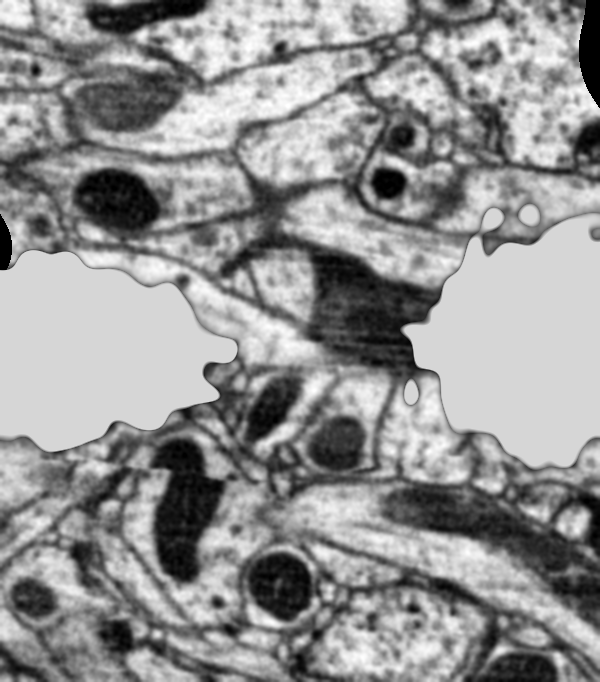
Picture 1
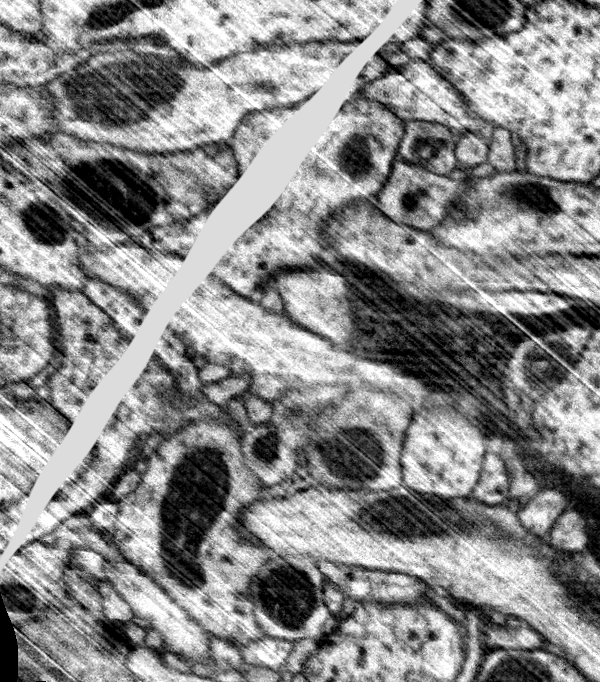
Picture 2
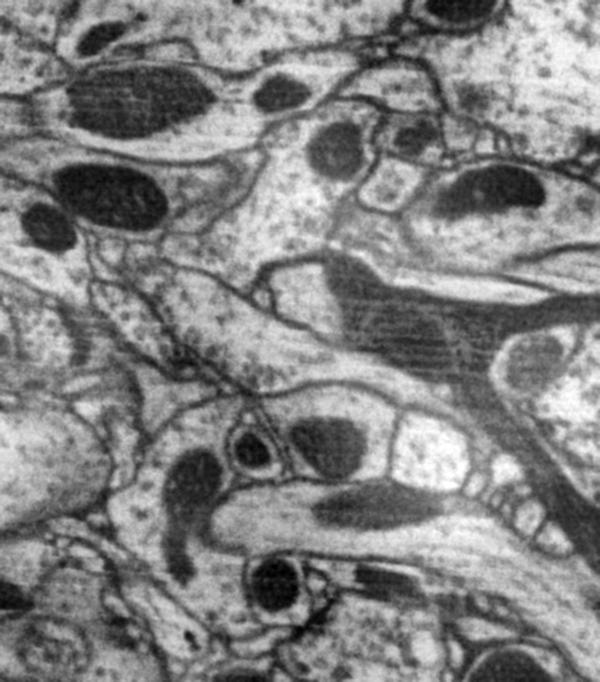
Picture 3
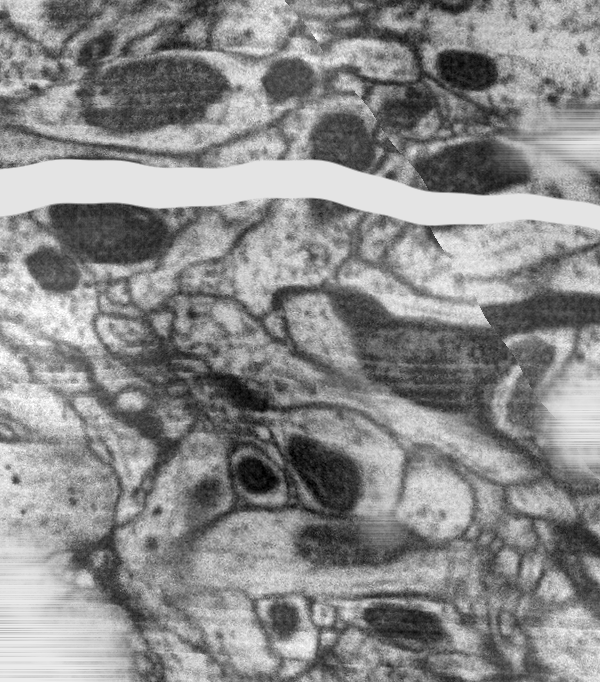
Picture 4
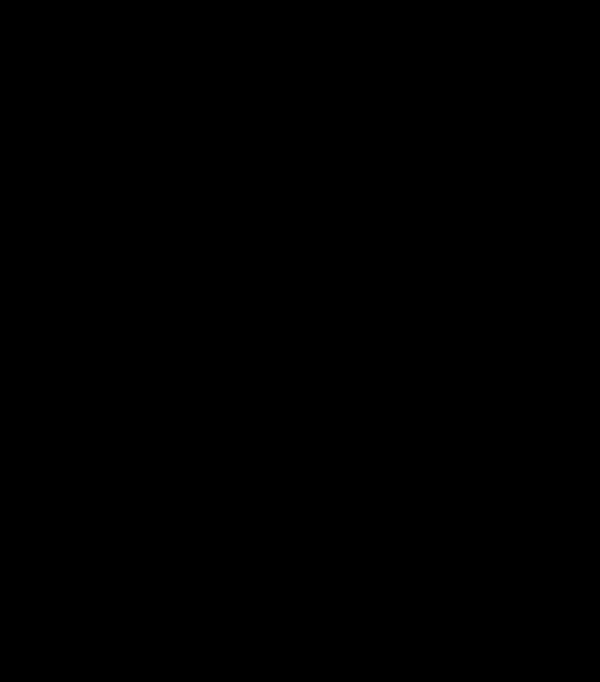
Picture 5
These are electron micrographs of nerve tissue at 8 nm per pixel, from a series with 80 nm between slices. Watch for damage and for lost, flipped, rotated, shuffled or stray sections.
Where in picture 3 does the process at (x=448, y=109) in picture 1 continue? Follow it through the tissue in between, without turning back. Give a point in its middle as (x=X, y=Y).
(x=400, y=85)

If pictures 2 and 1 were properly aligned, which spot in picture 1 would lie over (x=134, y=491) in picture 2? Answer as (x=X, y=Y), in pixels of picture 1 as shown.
(x=137, y=486)

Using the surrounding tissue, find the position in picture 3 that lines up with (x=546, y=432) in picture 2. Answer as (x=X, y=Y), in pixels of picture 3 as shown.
(x=535, y=424)

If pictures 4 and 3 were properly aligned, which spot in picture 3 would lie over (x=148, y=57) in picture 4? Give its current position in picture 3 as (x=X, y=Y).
(x=139, y=62)

